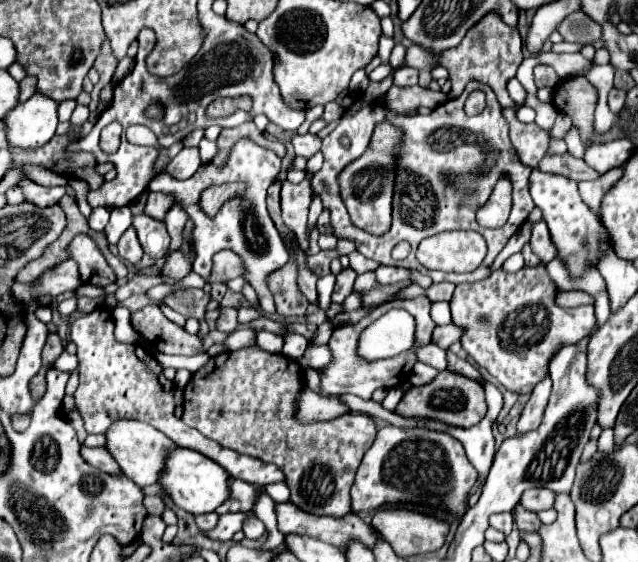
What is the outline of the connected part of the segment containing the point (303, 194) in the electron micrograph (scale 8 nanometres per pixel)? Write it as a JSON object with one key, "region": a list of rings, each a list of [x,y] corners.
{"region":[[[288,181],[282,183],[280,193],[280,205],[282,205],[282,221],[286,227],[290,227],[302,251],[308,251],[308,207],[312,201],[312,191],[308,181],[302,181],[298,185],[292,185]]]}

